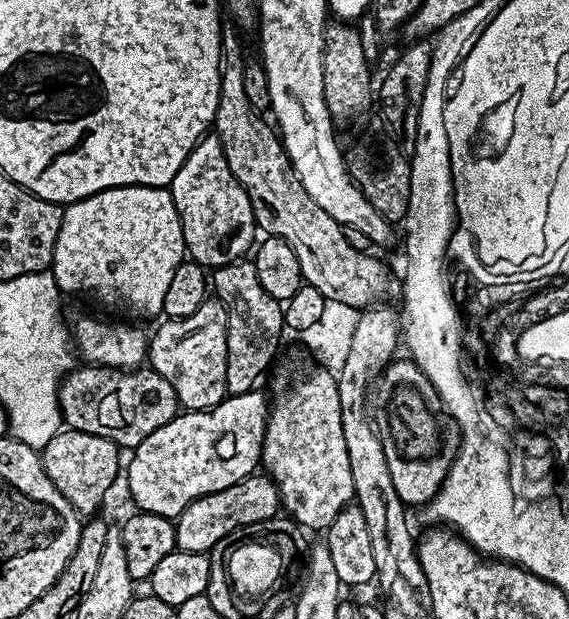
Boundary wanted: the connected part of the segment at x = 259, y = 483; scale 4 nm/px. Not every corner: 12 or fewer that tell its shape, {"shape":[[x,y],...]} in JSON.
{"shape":[[264,473],[201,495],[175,520],[176,550],[208,553],[232,531],[278,518]]}

